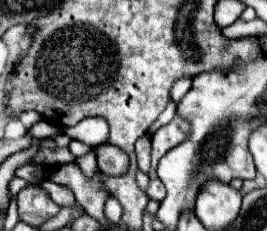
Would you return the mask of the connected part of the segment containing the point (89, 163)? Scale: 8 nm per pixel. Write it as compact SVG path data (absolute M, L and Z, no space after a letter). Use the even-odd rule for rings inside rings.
M91 150L87 156L77 158L75 162L81 166L81 170L83 170L87 176L91 176L93 172L97 172L97 170L99 170L99 168L97 168L97 162L95 162L95 152L93 152L93 150Z

